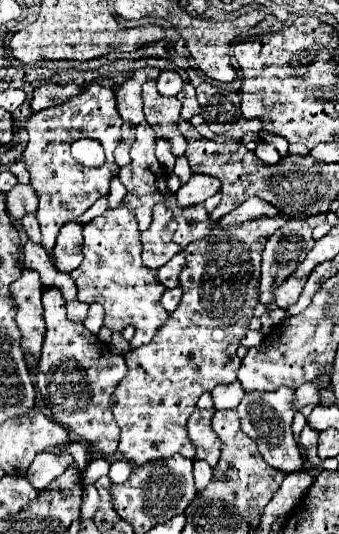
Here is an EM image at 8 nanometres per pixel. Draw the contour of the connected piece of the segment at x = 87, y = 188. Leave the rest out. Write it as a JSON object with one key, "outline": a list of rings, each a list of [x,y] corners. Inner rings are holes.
{"outline":[[[90,83],[86,91],[82,91],[78,97],[68,99],[66,103],[44,109],[40,113],[34,113],[24,129],[30,135],[30,141],[24,149],[24,163],[30,173],[30,185],[36,191],[40,205],[38,205],[38,221],[42,229],[42,243],[48,253],[52,253],[52,247],[56,243],[56,235],[62,225],[68,221],[76,221],[78,215],[88,211],[96,199],[108,195],[112,177],[118,177],[120,167],[114,161],[114,149],[122,141],[122,119],[116,109],[116,95],[110,87],[102,87],[98,83]],[[90,137],[102,143],[106,151],[106,165],[102,167],[84,167],[70,155],[70,145],[80,139]]]}

